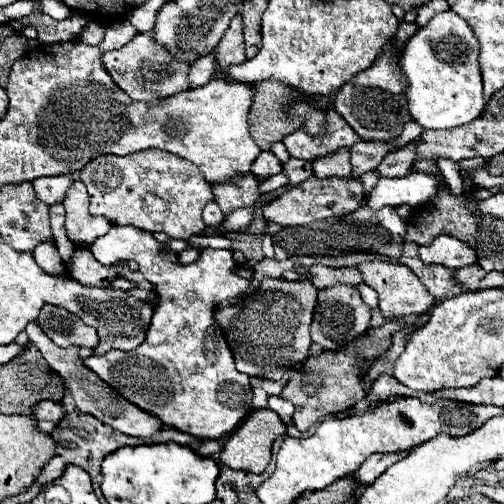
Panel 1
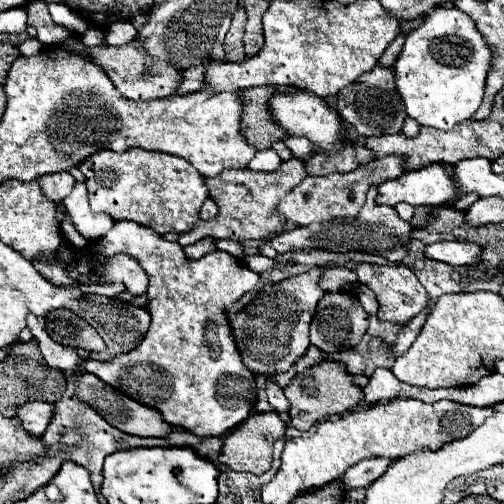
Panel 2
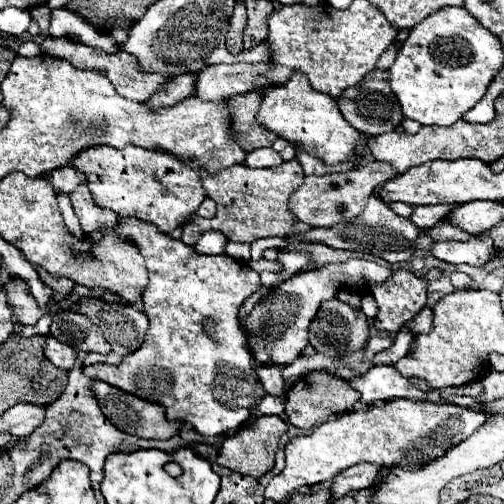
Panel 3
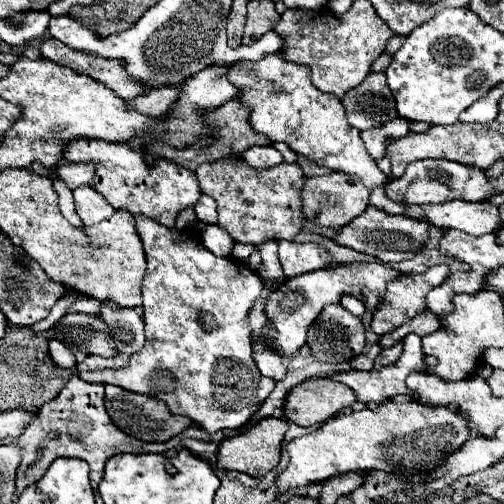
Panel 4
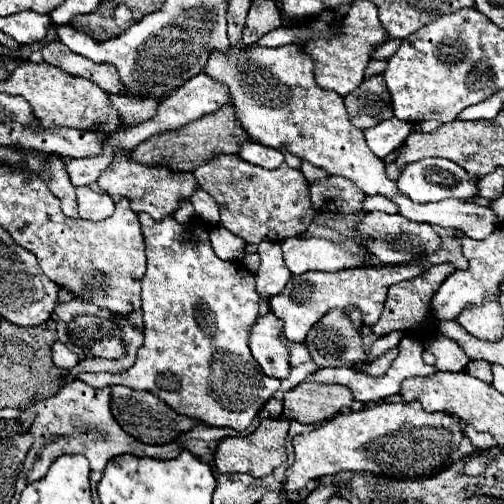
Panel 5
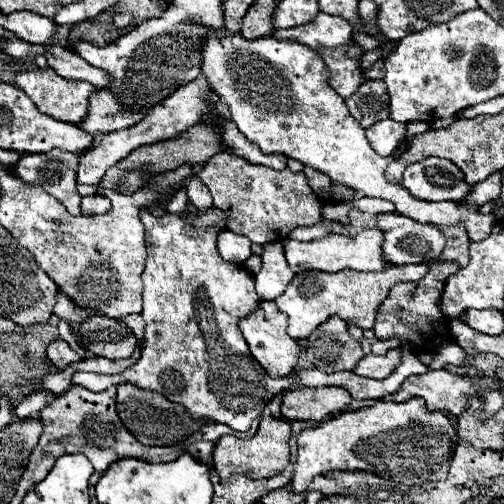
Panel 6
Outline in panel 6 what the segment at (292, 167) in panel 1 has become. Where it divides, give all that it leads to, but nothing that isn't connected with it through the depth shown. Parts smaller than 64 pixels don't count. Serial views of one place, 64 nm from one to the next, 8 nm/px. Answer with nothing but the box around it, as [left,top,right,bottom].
[196,152,322,244]

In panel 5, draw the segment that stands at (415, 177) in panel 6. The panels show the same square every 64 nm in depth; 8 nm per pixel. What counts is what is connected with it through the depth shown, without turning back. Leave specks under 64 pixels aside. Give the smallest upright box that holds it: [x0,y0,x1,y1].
[396,158,478,204]

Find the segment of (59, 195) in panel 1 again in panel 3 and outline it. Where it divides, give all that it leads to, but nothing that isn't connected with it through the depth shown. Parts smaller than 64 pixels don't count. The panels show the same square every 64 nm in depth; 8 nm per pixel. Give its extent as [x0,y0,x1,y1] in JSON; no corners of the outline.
[48,166,84,194]

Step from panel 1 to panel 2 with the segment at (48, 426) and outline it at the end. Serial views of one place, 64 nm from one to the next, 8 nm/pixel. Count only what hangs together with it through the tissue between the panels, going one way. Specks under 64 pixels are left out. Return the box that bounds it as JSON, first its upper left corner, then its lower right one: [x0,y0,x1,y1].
[16,402,54,436]

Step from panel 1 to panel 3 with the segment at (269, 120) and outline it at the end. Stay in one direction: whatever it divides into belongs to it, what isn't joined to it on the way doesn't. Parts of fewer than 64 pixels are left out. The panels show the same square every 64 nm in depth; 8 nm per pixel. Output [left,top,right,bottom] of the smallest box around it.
[230,90,278,152]

